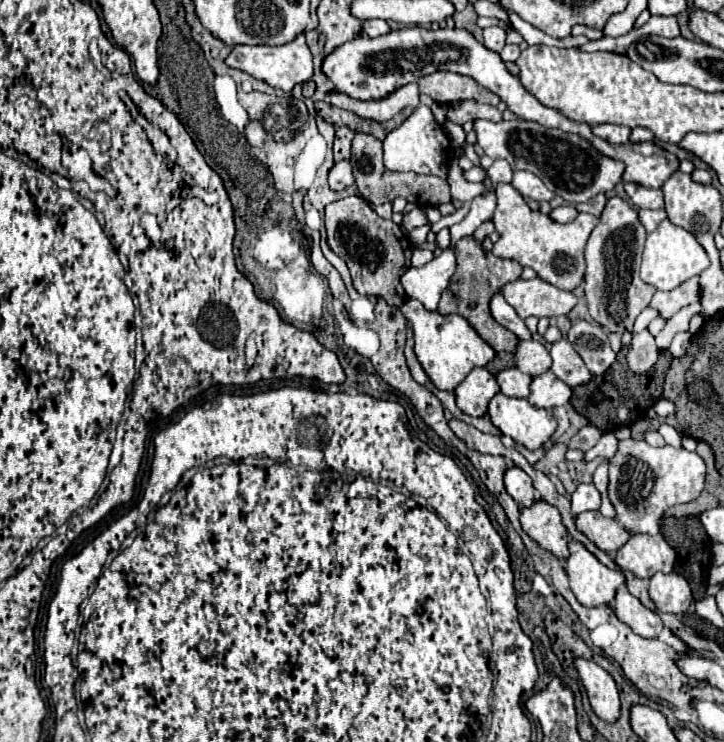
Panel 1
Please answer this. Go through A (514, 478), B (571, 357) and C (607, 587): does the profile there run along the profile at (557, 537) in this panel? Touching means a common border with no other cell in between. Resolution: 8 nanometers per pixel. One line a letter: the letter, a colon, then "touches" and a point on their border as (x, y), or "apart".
A: touches (527, 506)
B: apart
C: touches (568, 550)

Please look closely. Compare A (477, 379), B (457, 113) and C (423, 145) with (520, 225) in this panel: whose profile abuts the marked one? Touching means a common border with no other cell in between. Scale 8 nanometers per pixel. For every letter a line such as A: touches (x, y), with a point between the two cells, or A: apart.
A: apart
B: apart
C: apart

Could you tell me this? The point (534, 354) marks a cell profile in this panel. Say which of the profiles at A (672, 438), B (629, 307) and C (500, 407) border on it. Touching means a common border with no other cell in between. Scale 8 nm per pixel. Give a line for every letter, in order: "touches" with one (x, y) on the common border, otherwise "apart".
A: apart
B: apart
C: apart

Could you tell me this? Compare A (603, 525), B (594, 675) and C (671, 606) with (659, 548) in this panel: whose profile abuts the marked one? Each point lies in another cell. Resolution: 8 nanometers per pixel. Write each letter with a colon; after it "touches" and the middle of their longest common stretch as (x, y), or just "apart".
A: touches (623, 544)
B: apart
C: touches (660, 572)

